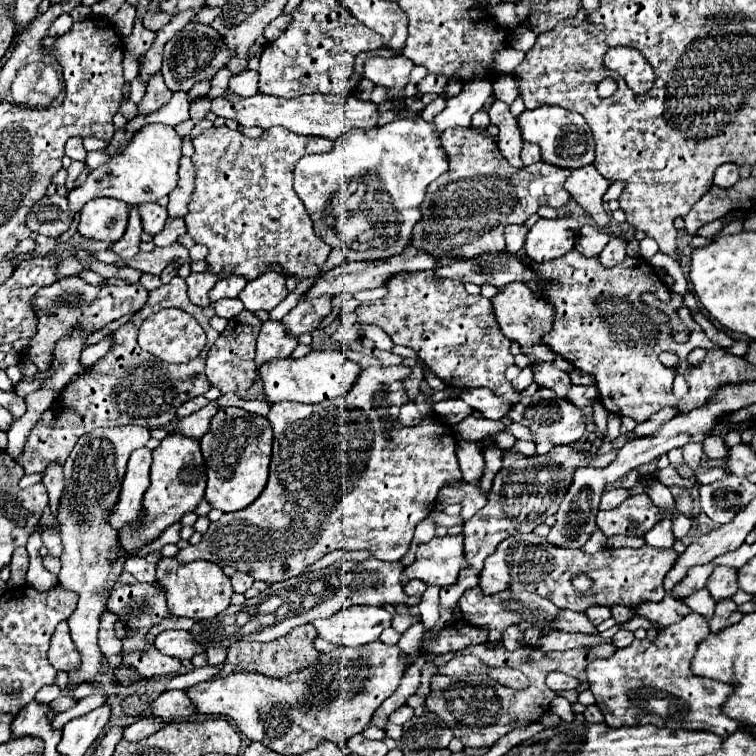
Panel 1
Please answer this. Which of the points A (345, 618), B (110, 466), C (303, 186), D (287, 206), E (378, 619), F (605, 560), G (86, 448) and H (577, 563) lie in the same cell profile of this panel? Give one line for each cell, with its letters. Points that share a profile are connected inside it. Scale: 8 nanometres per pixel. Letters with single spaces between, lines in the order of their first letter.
A E
B G
C
D
F H

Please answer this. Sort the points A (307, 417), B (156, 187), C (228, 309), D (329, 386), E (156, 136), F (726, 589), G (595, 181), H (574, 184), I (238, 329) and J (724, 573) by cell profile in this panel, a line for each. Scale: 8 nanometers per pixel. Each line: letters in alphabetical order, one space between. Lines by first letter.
A
B E
C
D
F J
G H
I

